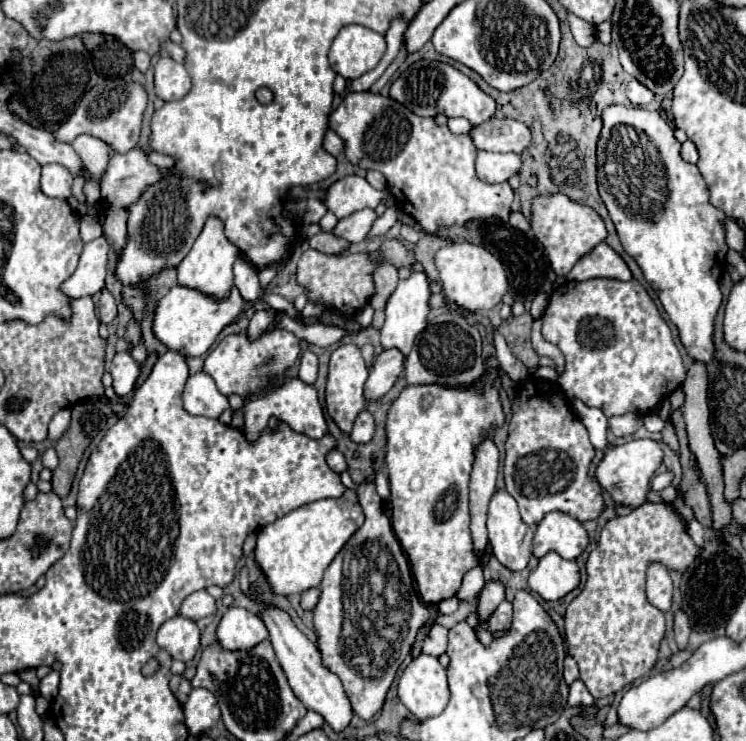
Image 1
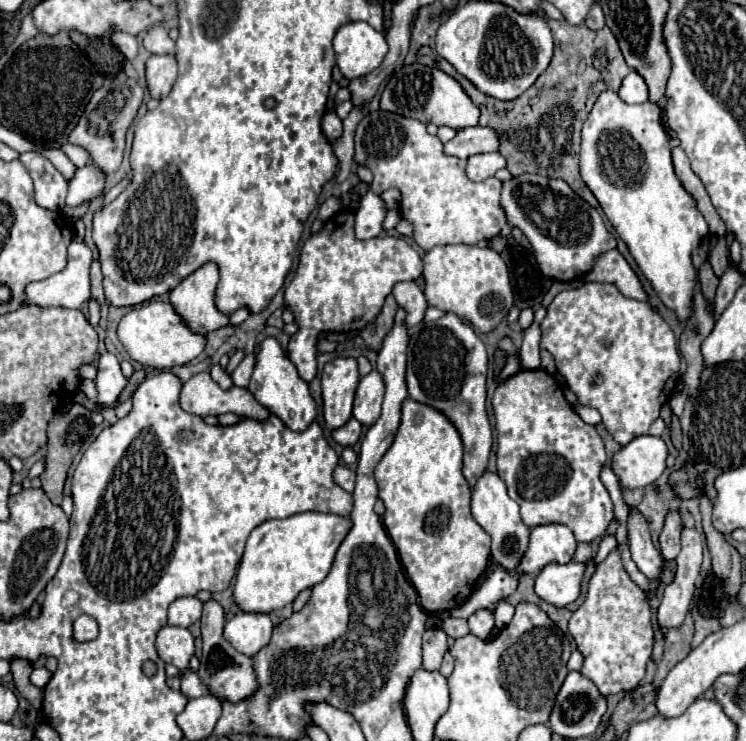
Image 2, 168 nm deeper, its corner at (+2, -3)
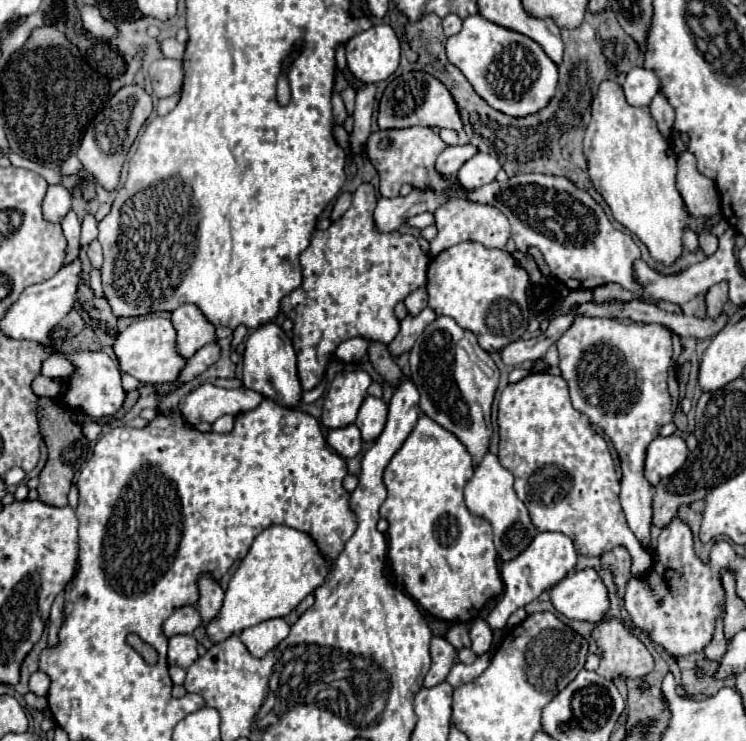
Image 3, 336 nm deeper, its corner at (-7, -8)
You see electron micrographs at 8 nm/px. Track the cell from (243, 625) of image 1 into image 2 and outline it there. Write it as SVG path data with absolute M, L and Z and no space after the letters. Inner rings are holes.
M239 612L225 622L223 636L237 652L253 656L263 646L269 644L271 632L273 632L273 624L267 614Z

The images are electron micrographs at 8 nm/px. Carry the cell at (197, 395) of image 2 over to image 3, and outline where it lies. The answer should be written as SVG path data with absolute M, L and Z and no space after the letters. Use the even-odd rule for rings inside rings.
M204 383L194 389L182 403L182 417L190 423L214 423L222 415L238 415L254 409L262 401L262 395L250 389L222 389L212 383Z

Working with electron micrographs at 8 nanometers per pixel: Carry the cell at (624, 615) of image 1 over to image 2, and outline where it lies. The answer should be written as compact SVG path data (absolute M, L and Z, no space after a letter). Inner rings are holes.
M617 546L595 566L587 596L569 620L569 632L585 658L581 674L593 680L603 696L629 692L643 680L645 666L653 652L651 608L645 590L641 590L625 570Z

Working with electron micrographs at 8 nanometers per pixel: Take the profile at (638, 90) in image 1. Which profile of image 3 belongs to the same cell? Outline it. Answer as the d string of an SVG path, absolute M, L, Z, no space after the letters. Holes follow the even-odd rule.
M634 67L626 75L626 81L622 87L624 87L628 103L640 107L640 105L650 105L650 101L660 89L660 81L652 71L644 67Z

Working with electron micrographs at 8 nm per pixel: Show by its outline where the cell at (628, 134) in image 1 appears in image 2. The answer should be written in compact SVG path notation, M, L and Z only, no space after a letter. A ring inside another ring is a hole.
M603 92L591 114L587 116L581 132L581 178L599 200L605 216L627 244L643 276L651 282L661 302L677 314L677 320L687 324L695 312L695 290L697 290L697 268L693 266L691 254L709 236L707 222L697 208L697 200L683 188L671 162L671 146L667 132L661 124L661 110L653 102L625 104L615 92Z

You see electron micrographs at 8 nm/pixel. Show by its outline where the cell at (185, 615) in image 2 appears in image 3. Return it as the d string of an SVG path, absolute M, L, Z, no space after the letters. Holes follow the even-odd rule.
M184 605L180 609L174 609L174 613L162 623L162 631L166 637L174 637L178 633L192 633L200 623L202 619L198 609Z

